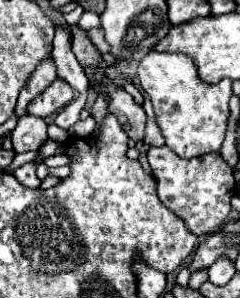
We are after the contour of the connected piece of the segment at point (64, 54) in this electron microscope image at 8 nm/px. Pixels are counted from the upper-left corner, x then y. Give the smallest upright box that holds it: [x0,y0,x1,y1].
[52,28,88,92]

